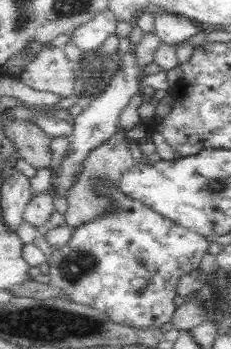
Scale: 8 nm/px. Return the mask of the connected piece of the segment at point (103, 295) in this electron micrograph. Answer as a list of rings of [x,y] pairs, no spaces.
[[[101,176],[91,178],[90,185],[92,185],[92,191],[98,193],[98,197],[110,201],[112,206],[107,208],[104,212],[101,212],[98,216],[95,216],[95,219],[91,219],[91,221],[86,221],[83,225],[77,225],[77,227],[74,227],[69,241],[65,242],[65,245],[62,245],[61,249],[56,249],[51,255],[49,255],[49,259],[47,260],[47,265],[49,265],[49,271],[47,271],[49,287],[57,289],[59,295],[65,295],[65,297],[67,297],[66,299],[71,300],[73,303],[85,305],[86,307],[91,307],[101,313],[105,313],[105,315],[117,325],[126,325],[126,327],[132,327],[133,329],[149,329],[160,327],[163,323],[169,323],[176,308],[173,299],[178,295],[176,287],[179,283],[180,277],[194,274],[195,271],[200,269],[199,263],[201,263],[201,257],[203,257],[205,252],[208,251],[207,247],[210,242],[207,241],[207,238],[203,234],[191,232],[177,225],[177,223],[166,219],[166,217],[151,211],[151,209],[140,203],[140,201],[129,199],[129,197],[123,195],[121,191],[118,190],[115,183],[109,182],[109,180],[101,178]]]

